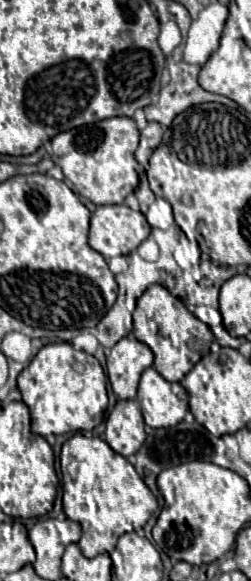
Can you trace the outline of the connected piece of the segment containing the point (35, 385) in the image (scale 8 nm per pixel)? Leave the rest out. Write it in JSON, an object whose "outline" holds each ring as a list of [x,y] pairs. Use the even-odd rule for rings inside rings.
{"outline":[[[68,342],[42,346],[20,372],[18,388],[32,414],[32,432],[40,436],[92,430],[104,420],[108,406],[106,374],[100,362],[86,352],[74,350]]]}

